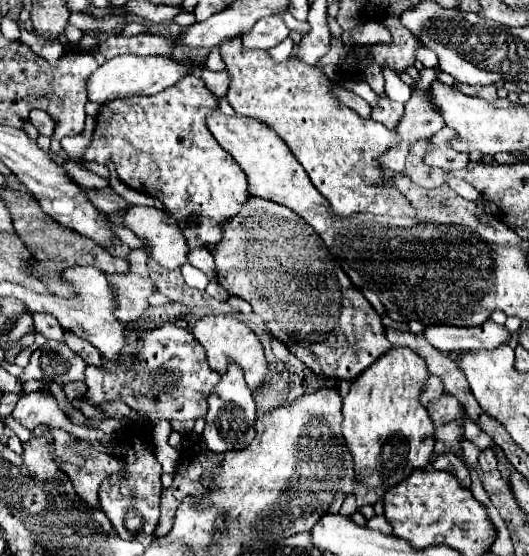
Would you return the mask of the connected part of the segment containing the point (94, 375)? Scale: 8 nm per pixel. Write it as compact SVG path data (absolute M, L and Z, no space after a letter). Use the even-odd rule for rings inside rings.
M163 325L145 333L139 347L139 359L131 365L129 371L107 371L105 367L87 367L85 383L89 387L85 399L91 405L101 401L125 401L131 409L145 413L149 409L149 421L167 419L167 421L189 421L205 417L207 397L213 393L219 373L209 367L205 361L205 349L193 337L193 333L177 327Z

